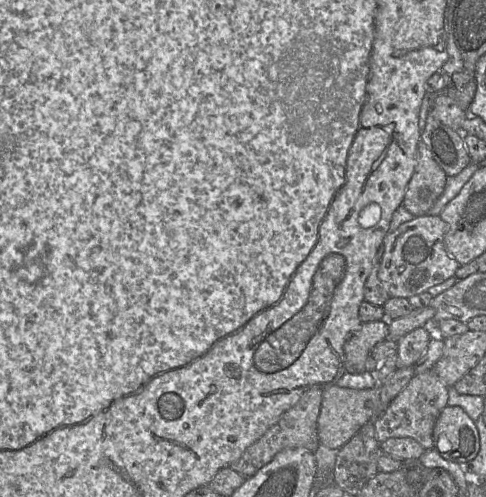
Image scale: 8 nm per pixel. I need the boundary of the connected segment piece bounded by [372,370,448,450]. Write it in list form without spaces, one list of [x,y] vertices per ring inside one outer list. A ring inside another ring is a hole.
[[[433,370],[416,374],[403,390],[390,402],[386,410],[373,419],[374,436],[378,443],[390,438],[413,438],[425,450],[433,449],[433,429],[441,411],[447,406],[448,387]]]

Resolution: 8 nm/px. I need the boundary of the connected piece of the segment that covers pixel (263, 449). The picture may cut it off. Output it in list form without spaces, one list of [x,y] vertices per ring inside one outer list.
[[[312,388],[306,391],[298,403],[289,409],[258,441],[249,446],[241,458],[230,468],[244,478],[255,475],[262,467],[270,463],[281,451],[304,448],[314,453],[319,446],[317,421],[320,413],[324,389]]]

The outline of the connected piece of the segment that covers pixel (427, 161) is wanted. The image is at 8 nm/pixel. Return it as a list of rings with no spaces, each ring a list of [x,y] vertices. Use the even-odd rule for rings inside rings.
[[[422,140],[416,150],[416,166],[408,183],[402,206],[413,216],[428,213],[444,192],[447,175],[433,159]]]

